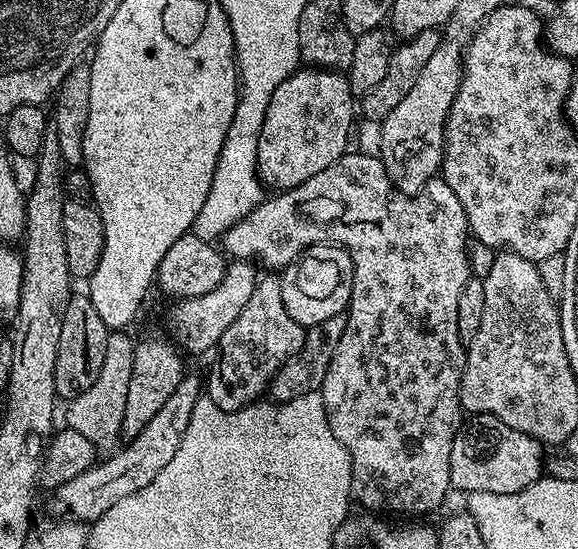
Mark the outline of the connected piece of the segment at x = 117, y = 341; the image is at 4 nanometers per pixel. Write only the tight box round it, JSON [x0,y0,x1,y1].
[65,330,136,450]

